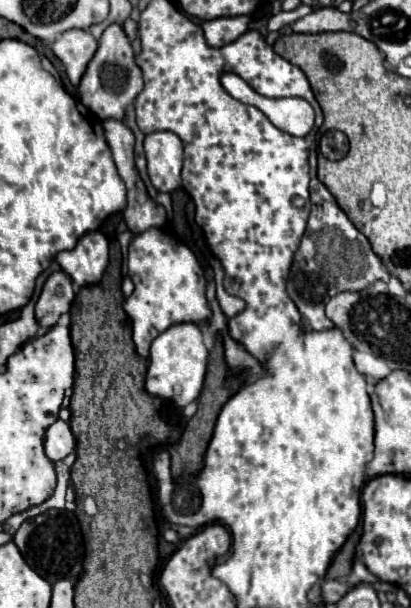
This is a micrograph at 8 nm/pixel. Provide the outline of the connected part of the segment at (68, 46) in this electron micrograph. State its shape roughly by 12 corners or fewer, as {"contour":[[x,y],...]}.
{"contour":[[70,29],[52,43],[78,87],[98,41],[84,29]]}

